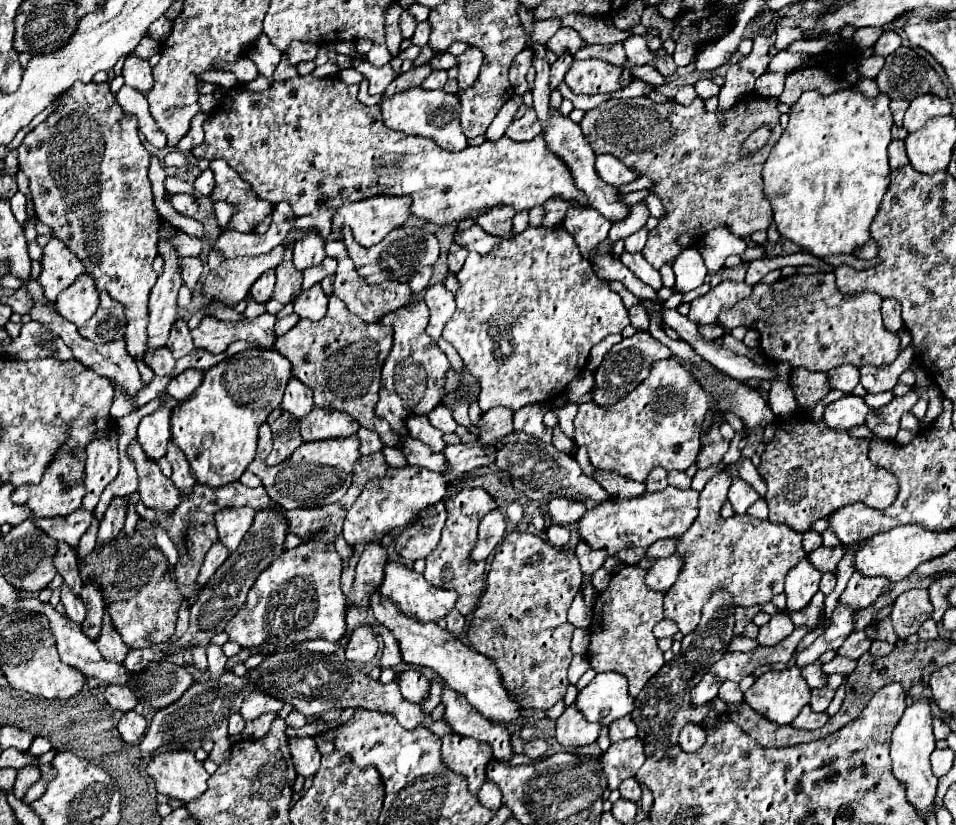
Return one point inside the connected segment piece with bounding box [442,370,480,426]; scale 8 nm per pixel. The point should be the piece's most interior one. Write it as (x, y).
(462, 388)

